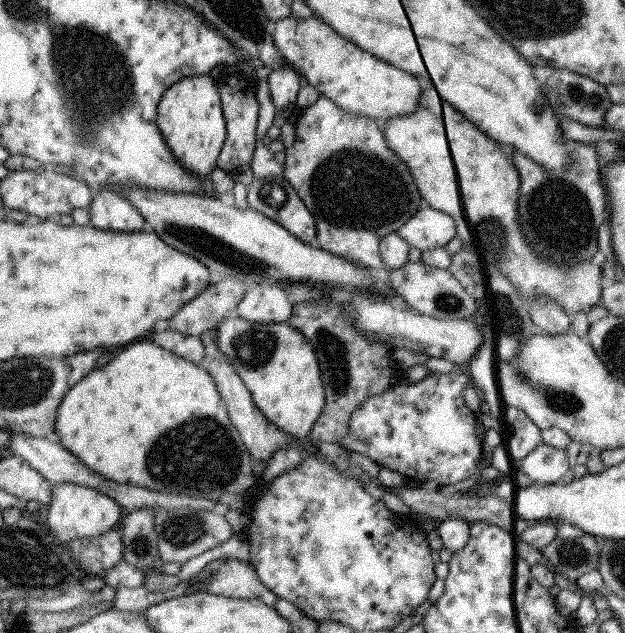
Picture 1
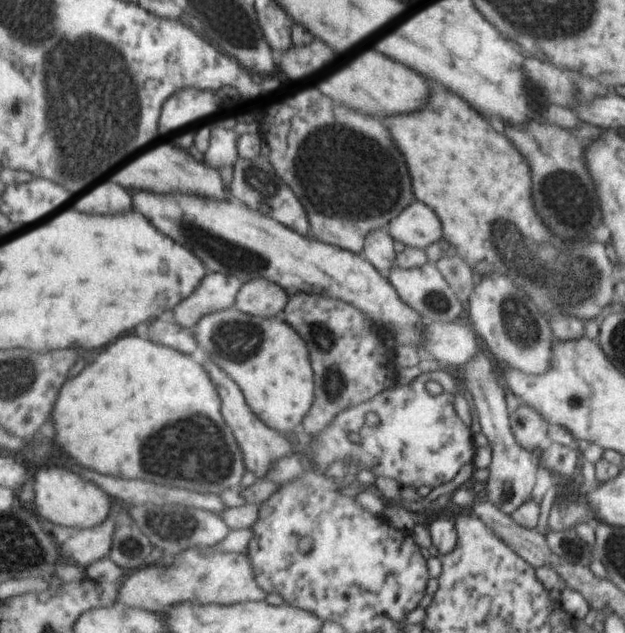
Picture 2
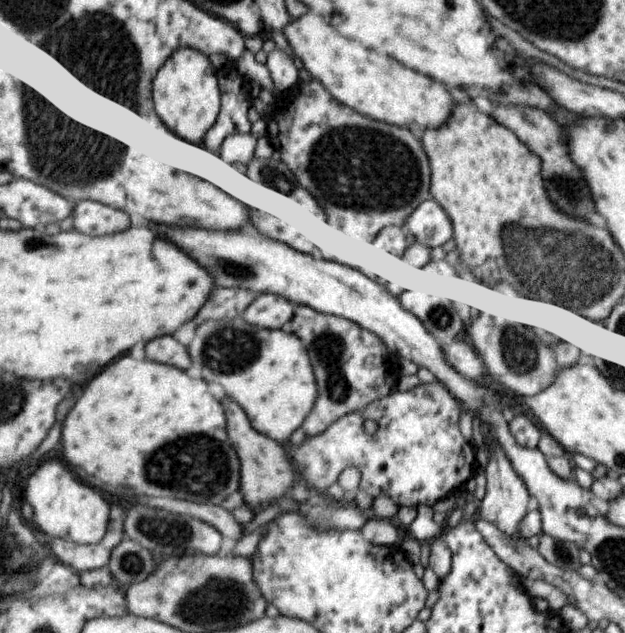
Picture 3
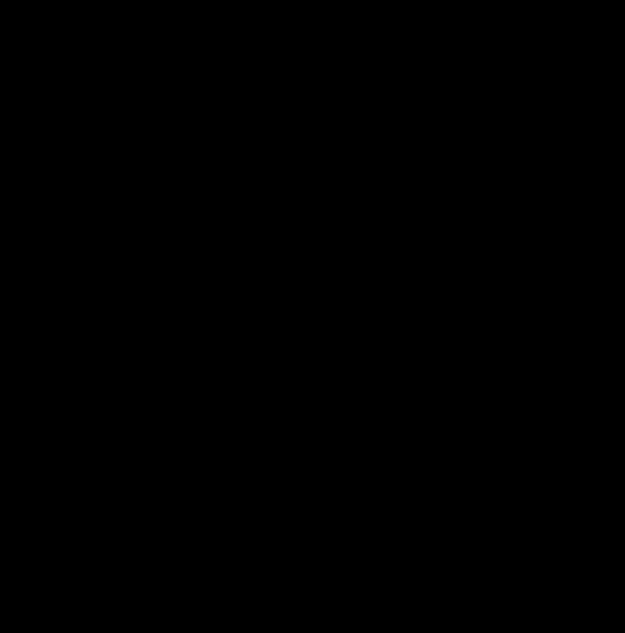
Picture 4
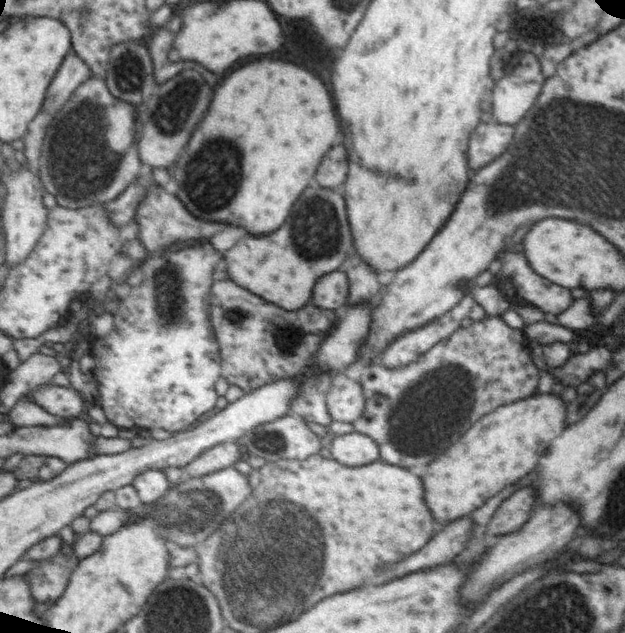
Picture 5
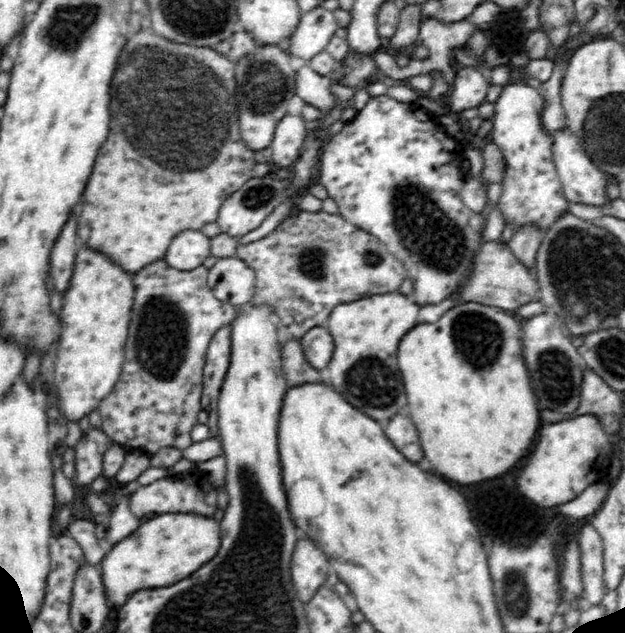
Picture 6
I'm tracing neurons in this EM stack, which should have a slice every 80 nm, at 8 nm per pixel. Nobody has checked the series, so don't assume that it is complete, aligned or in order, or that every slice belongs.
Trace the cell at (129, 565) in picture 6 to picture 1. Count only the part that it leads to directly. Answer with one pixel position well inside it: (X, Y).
(192, 117)

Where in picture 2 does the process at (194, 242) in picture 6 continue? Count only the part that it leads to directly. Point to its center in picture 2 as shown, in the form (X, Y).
(419, 226)

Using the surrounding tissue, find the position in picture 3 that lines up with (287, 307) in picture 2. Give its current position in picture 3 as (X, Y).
(287, 318)

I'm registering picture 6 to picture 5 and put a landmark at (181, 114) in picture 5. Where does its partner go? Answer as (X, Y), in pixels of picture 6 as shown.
(549, 367)

